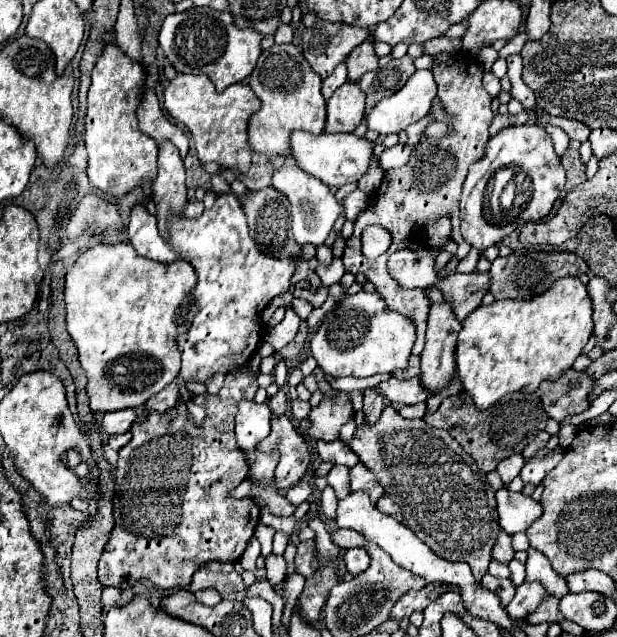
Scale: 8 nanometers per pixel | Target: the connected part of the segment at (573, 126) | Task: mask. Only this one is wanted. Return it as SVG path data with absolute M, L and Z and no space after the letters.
M545 115L545 117L539 119L539 123L541 123L541 125L545 125L545 123L557 125L557 127L561 127L571 139L577 139L577 141L581 141L581 143L587 141L587 137L589 137L589 133L591 133L591 129L589 129L585 123L575 121L575 119L565 119L565 117L549 117L549 115Z

